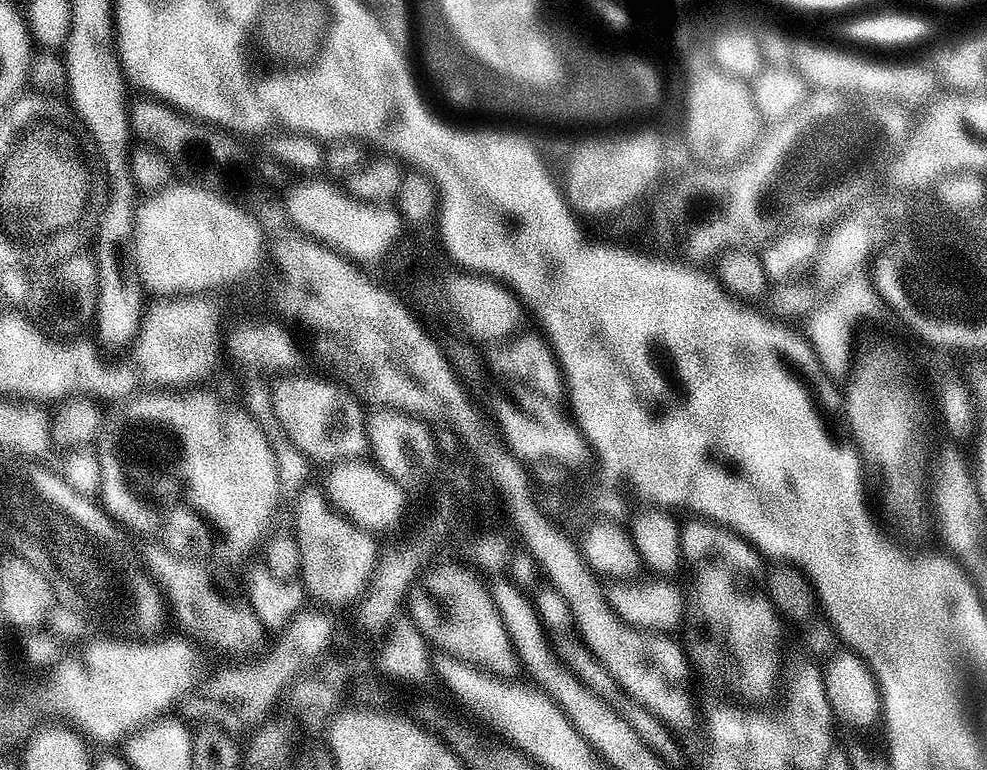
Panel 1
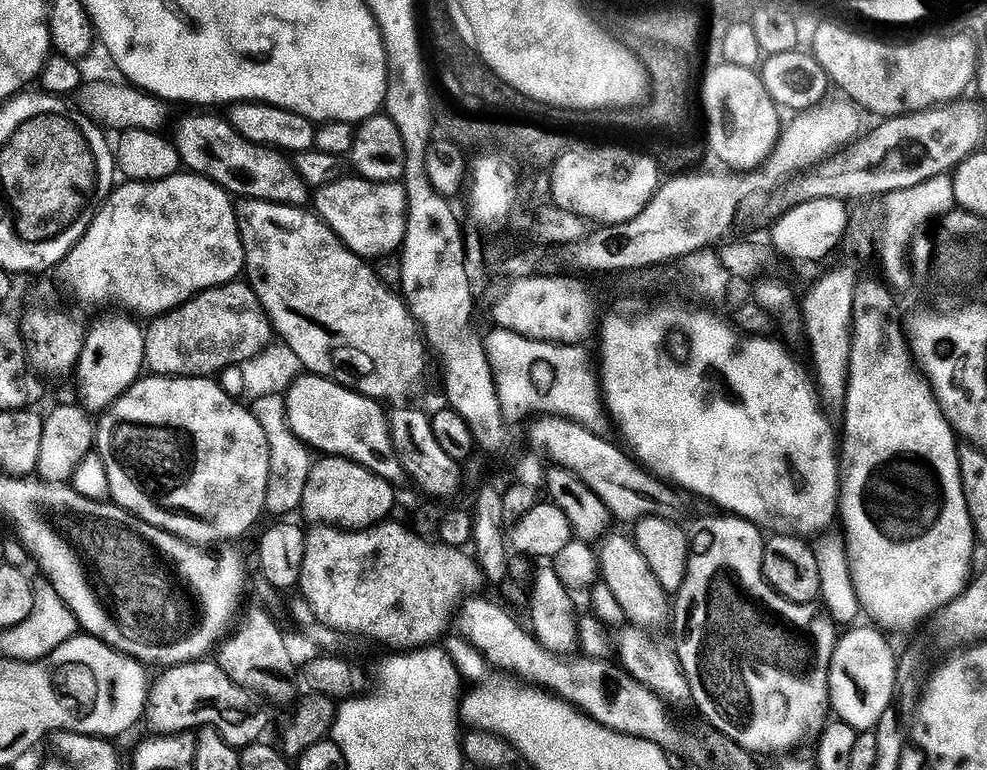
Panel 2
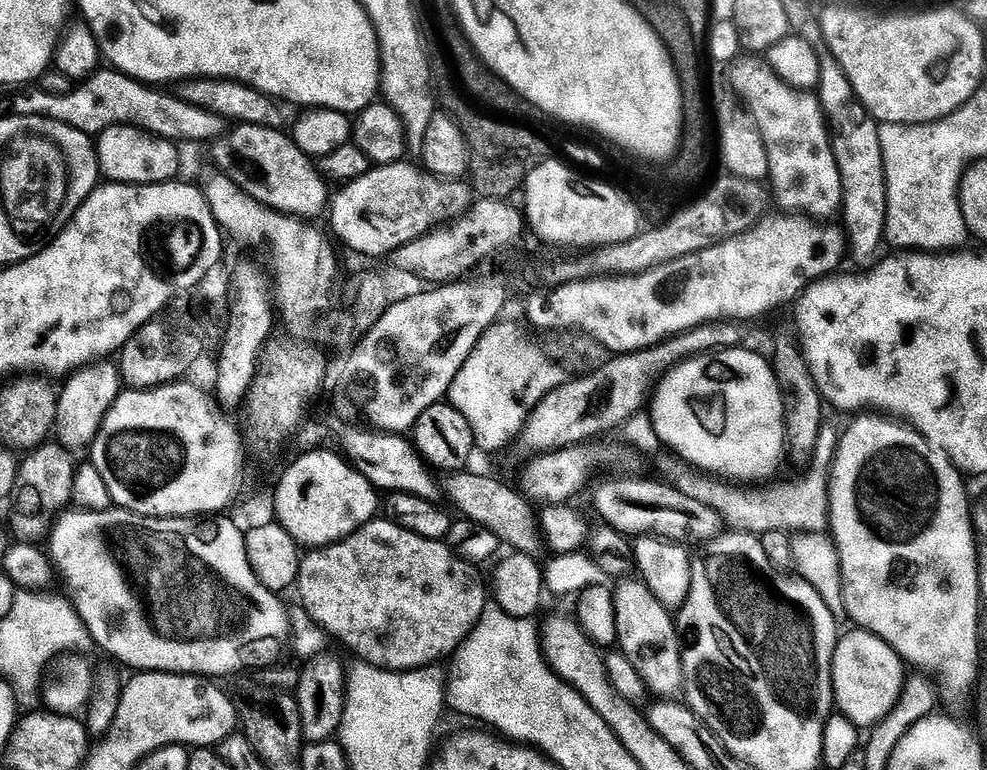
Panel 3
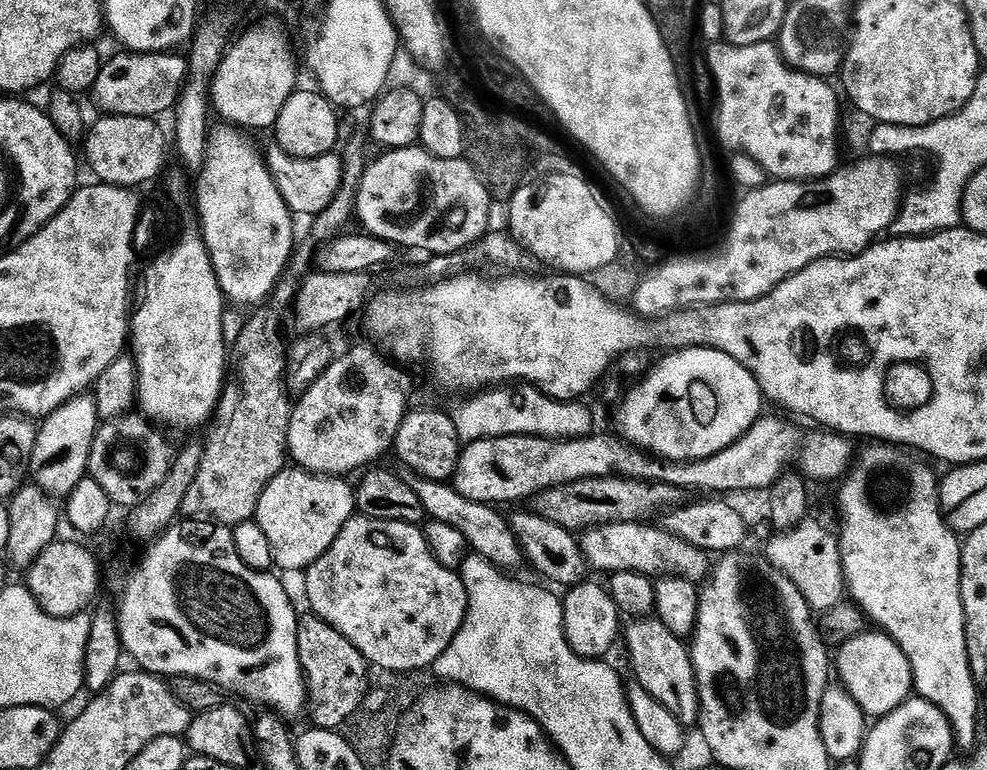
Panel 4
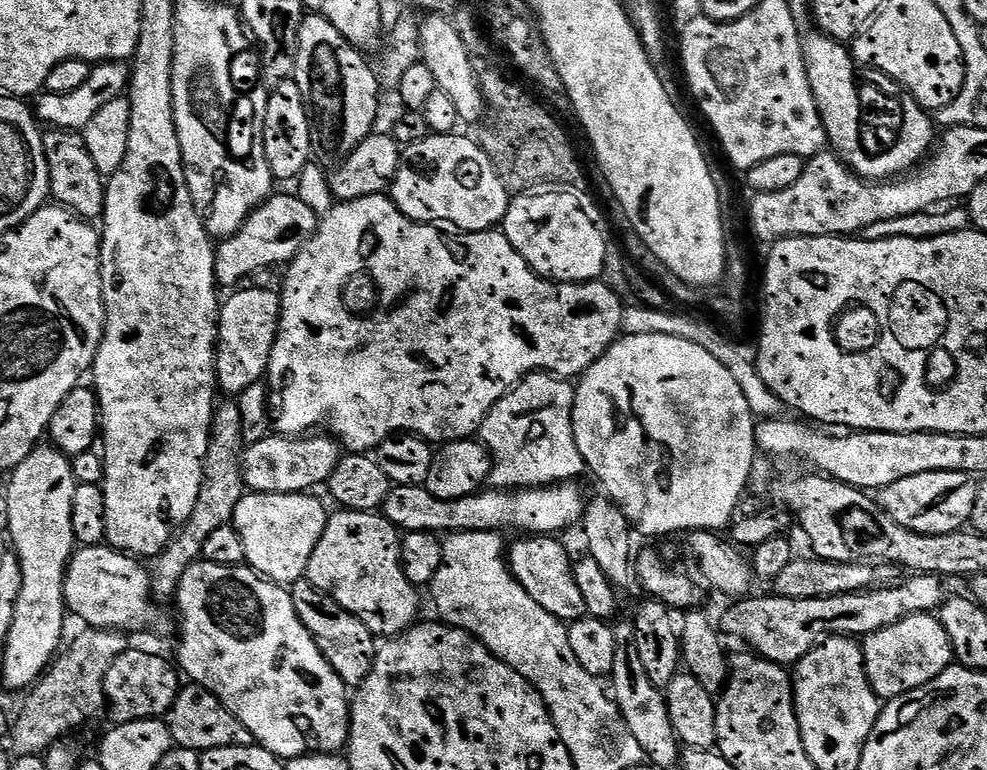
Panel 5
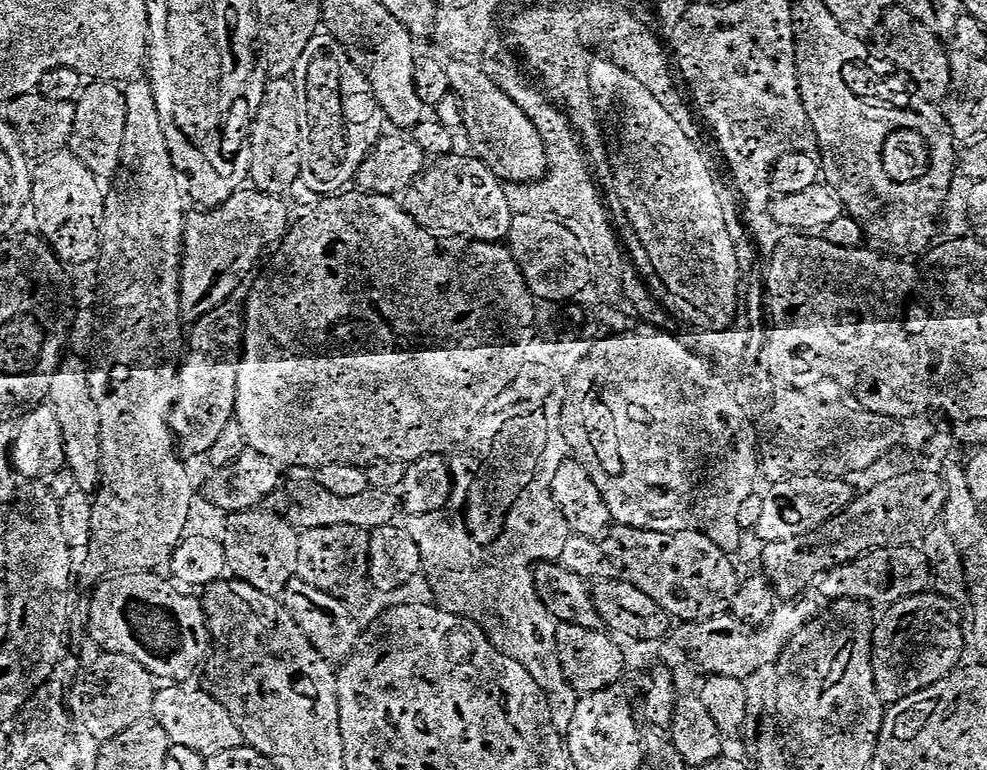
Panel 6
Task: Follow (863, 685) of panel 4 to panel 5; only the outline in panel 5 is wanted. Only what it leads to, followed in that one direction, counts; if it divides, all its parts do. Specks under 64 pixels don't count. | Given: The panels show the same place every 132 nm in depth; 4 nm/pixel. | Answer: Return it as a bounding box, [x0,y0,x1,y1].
[863,615,953,701]

